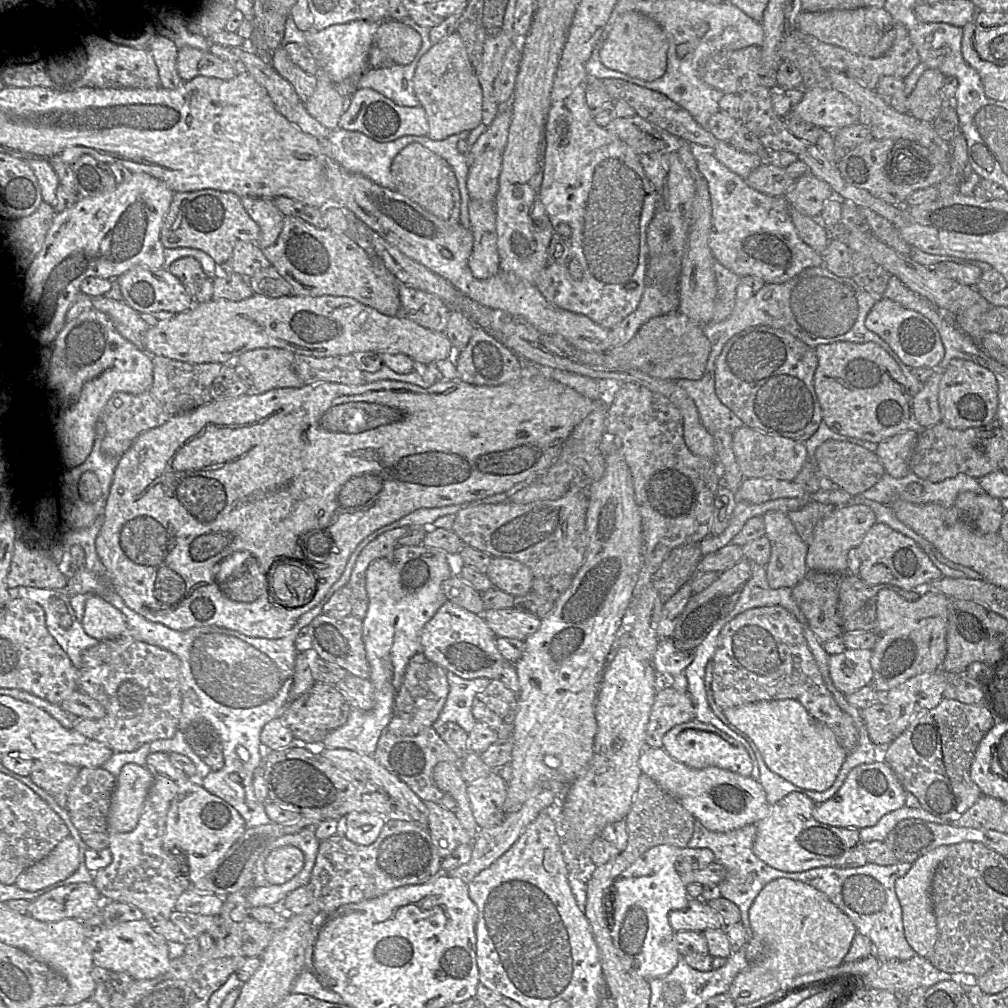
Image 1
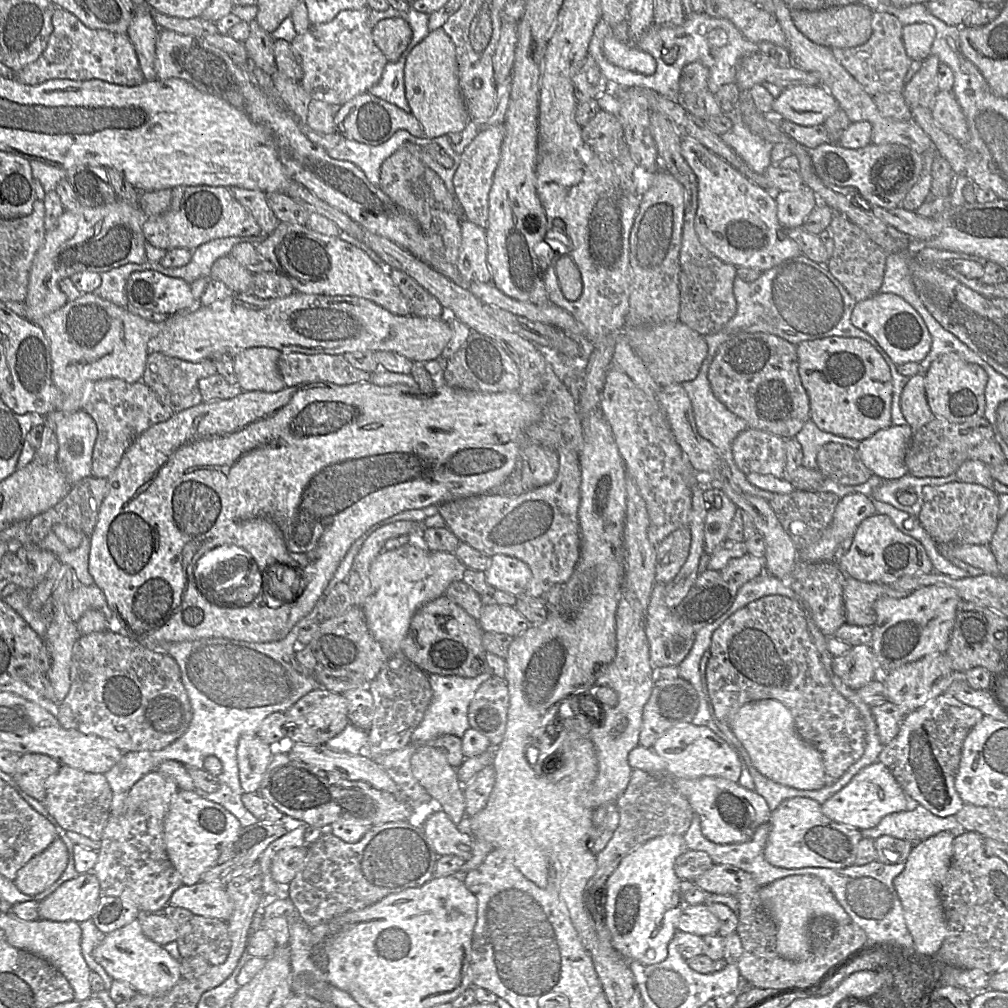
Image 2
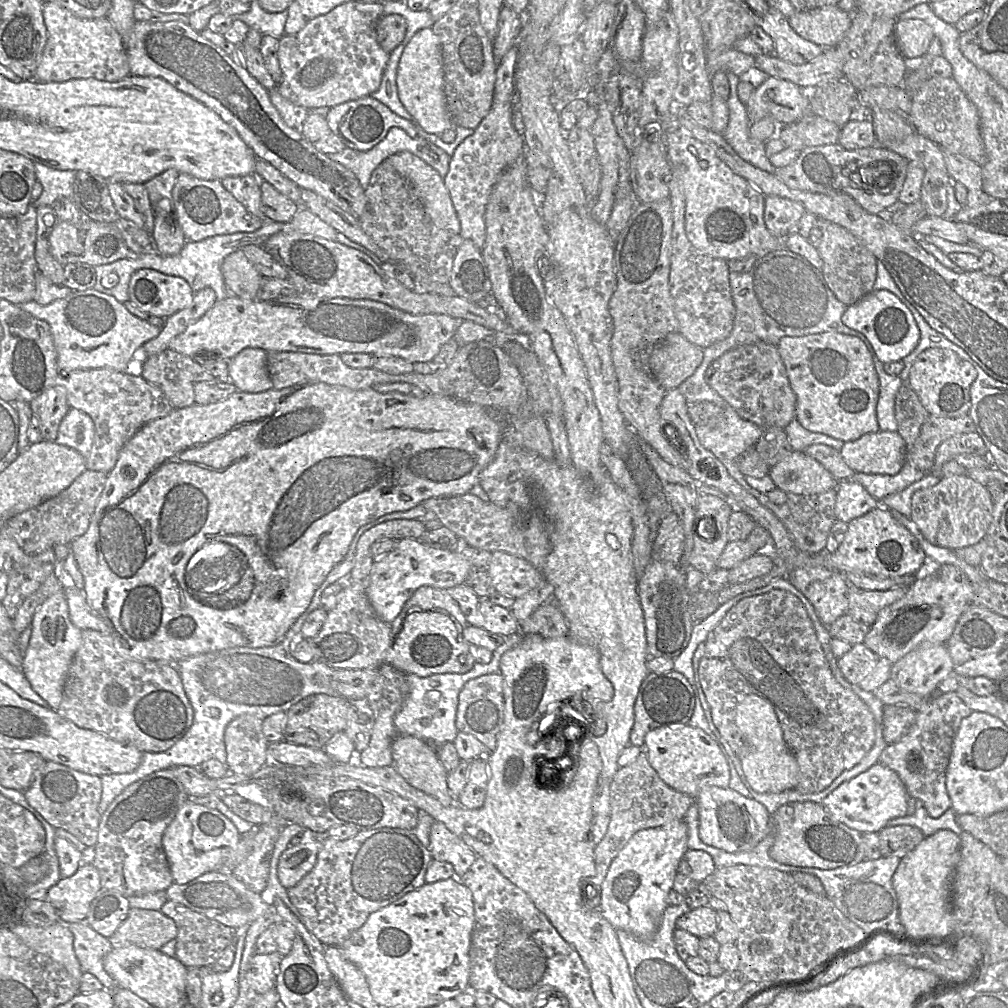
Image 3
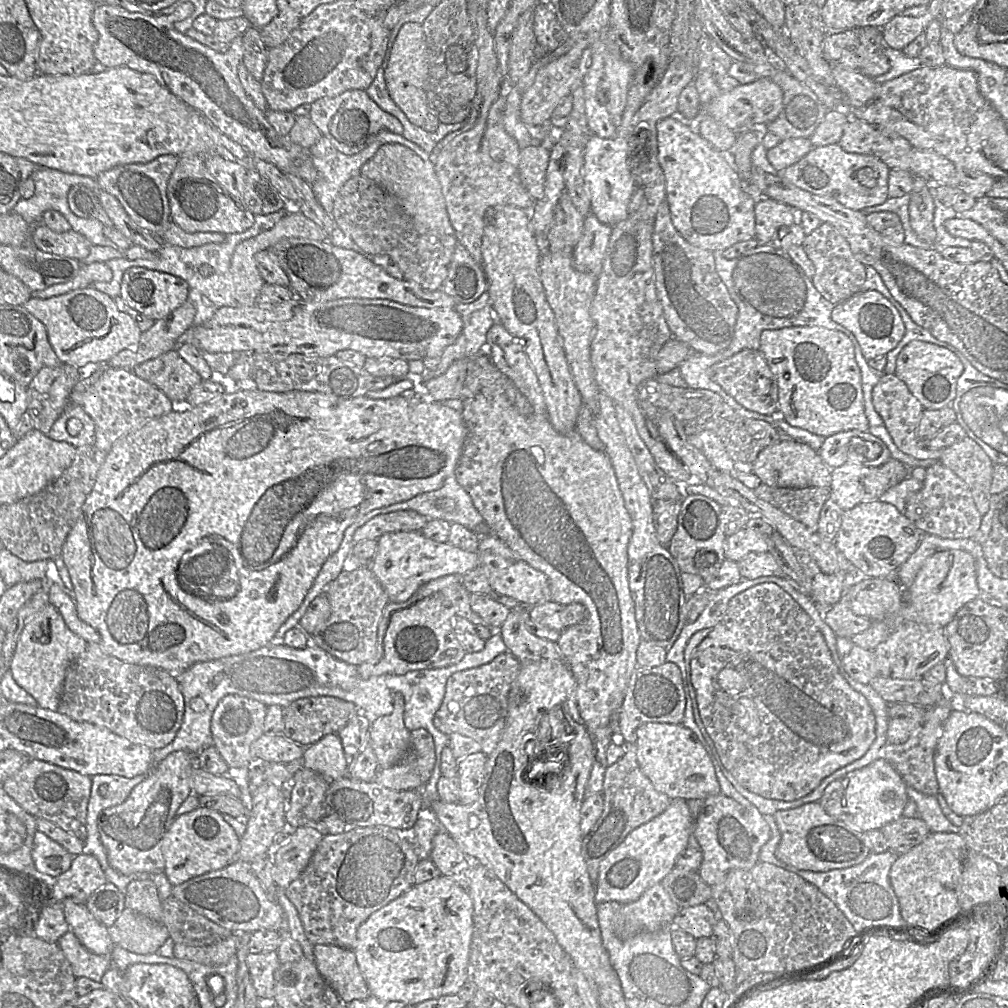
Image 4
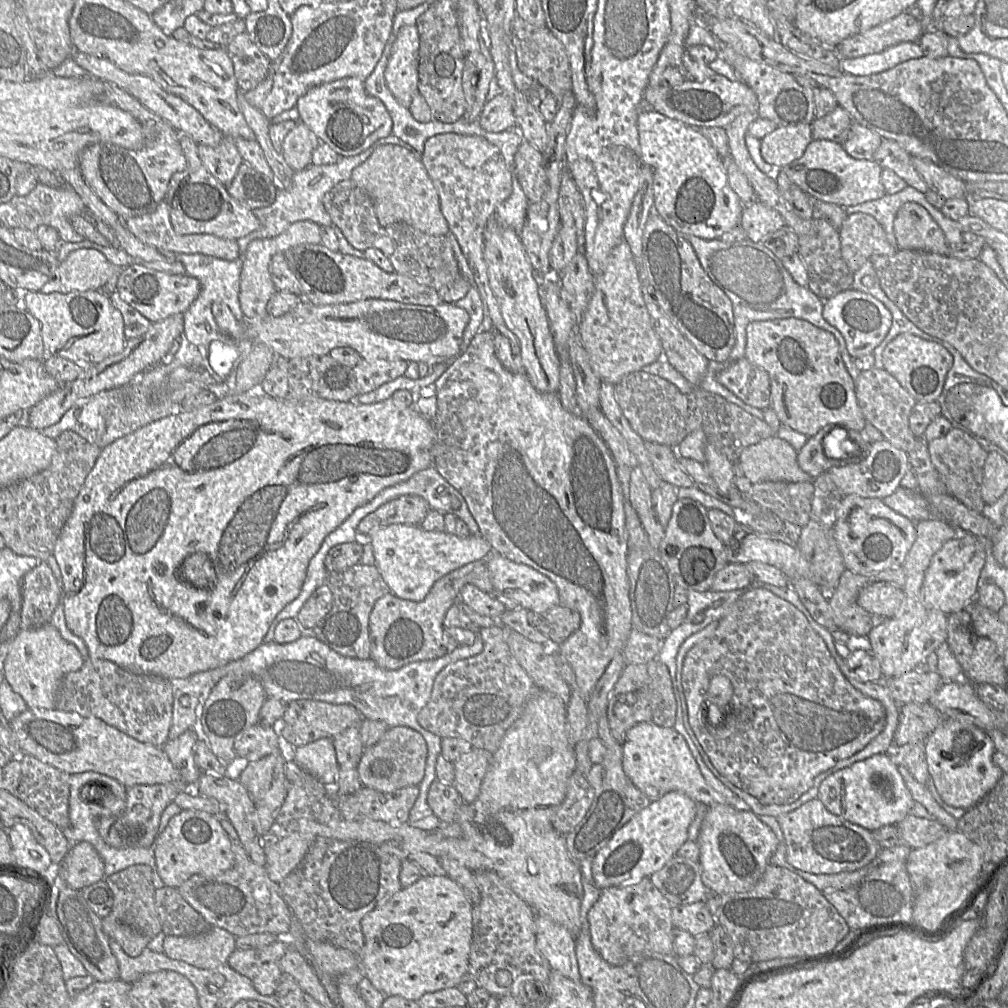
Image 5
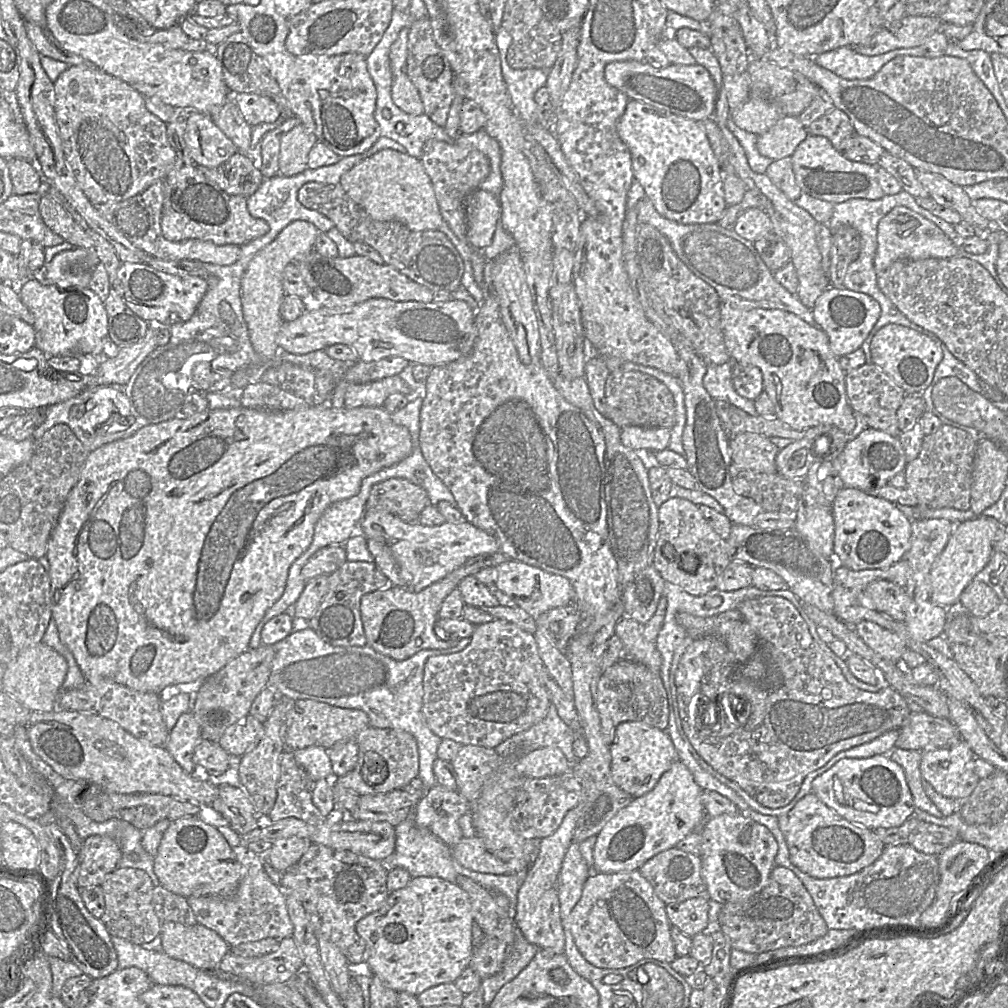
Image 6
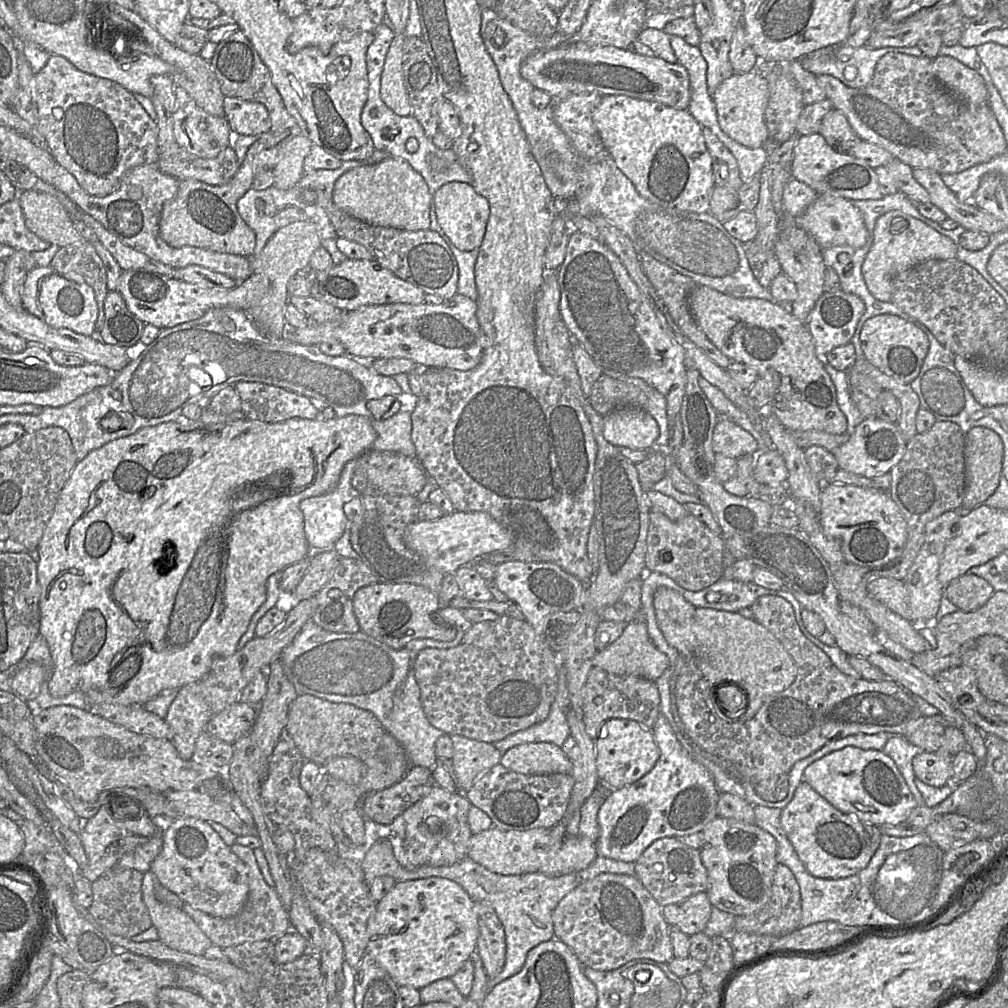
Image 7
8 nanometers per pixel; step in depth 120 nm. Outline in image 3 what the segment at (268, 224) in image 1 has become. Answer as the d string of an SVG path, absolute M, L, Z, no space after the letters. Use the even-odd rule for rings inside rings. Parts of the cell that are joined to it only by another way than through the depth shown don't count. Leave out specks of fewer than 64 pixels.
M256 175L226 177L221 183L250 213L261 219L265 217L262 212L260 179Z

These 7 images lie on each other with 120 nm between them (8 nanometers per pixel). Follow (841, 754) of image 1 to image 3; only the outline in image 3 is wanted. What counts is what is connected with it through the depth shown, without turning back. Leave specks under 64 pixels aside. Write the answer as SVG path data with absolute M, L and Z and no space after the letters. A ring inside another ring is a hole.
M749 695L735 710L735 723L740 730L739 759L748 789L757 793L776 793L793 789L798 783L798 764L786 745L777 716L762 698Z

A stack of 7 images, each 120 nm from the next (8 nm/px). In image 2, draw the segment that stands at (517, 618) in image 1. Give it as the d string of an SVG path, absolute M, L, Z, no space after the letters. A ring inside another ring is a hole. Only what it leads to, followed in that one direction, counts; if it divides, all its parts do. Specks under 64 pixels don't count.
M484 604L479 618L484 632L503 633L515 638L531 625L515 606Z

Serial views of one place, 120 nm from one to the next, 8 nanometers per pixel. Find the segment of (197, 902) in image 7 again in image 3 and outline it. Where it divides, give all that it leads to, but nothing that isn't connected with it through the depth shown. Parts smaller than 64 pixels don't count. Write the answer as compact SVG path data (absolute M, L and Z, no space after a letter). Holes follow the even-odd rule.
M187 799L167 826L162 846L173 881L187 884L199 876L219 870L235 849L240 833L235 825L218 810Z

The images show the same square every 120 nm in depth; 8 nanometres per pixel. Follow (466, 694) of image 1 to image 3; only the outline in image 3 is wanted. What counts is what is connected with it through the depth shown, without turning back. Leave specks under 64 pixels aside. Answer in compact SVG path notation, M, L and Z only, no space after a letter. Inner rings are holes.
M519 631L514 634L504 636L503 643L492 651L492 659L489 663L476 662L473 668L463 674L458 673L439 673L432 674L427 677L421 677L414 674L407 674L410 684L410 693L404 700L400 710L394 717L394 723L397 735L414 736L421 740L433 742L433 749L438 754L440 748L446 742L453 742L458 730L455 725L458 696L467 681L485 674L500 672L500 658L508 650L515 647L523 638L523 634ZM428 691L438 691L440 698L435 705L425 703L425 696Z

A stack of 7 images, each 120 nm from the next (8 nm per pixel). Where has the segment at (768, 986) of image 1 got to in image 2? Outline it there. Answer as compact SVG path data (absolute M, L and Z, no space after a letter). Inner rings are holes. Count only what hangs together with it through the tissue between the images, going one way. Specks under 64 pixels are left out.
M792 875L760 888L760 901L776 926L776 950L790 961L804 961L812 956L810 922L817 917L829 917L844 926L852 922L850 916L837 902L830 889L816 876Z

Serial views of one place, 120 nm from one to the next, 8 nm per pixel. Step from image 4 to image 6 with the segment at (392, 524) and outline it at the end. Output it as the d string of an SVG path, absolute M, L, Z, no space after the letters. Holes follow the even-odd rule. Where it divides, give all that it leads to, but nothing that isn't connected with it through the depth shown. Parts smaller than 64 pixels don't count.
M391 478L371 488L367 510L381 510L393 515L415 514L428 505L425 489L403 478Z

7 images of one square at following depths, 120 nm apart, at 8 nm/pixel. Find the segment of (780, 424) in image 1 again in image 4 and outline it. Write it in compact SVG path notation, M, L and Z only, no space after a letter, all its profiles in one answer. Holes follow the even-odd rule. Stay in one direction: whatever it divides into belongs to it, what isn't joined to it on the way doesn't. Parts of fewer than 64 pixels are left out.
M745 349L712 365L708 374L727 394L744 408L764 415L778 411L778 384L764 354L758 350Z

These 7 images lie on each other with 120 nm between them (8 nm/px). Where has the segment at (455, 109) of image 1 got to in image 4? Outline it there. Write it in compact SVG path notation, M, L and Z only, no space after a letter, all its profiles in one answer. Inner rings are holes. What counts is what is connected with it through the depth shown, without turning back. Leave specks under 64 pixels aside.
M404 24L391 49L391 56L385 71L385 80L394 102L415 125L426 123L429 104L426 94L426 81L429 76L428 47L426 33L421 24Z

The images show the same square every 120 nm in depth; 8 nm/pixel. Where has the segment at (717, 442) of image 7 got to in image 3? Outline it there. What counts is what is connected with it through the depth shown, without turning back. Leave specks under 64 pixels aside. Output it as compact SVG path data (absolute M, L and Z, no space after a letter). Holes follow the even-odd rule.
M792 451L772 466L768 476L776 488L795 494L816 494L837 488L838 481L817 460Z

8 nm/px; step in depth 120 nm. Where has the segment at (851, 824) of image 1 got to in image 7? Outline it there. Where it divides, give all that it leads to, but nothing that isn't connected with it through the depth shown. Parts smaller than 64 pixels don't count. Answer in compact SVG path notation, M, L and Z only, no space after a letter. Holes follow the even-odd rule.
M845 747L806 767L803 781L844 814L875 826L905 821L917 803L895 762L883 751Z

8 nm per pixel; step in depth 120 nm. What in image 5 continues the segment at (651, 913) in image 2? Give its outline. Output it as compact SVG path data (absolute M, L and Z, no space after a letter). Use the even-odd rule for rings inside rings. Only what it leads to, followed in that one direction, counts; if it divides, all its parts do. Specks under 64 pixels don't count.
M671 791L651 803L621 827L601 848L592 860L594 885L603 890L609 887L625 886L639 883L662 869L677 855L680 847L688 840L688 830L696 815L697 803L687 795Z

